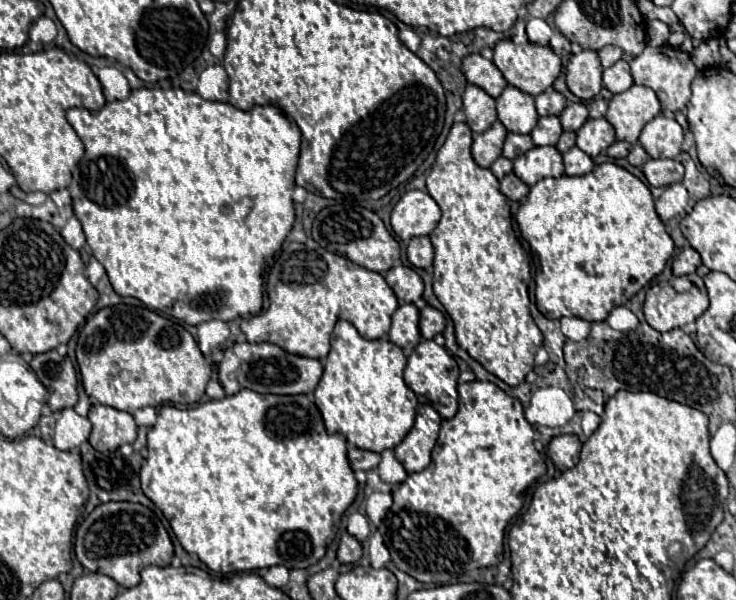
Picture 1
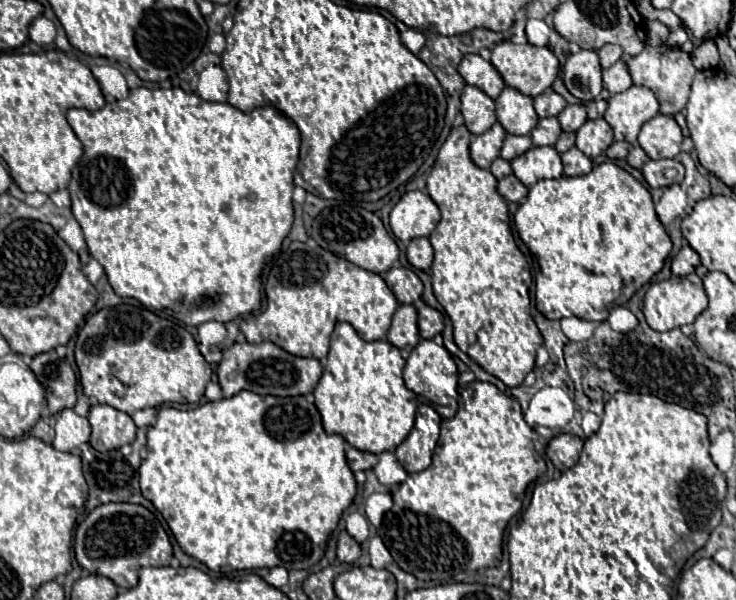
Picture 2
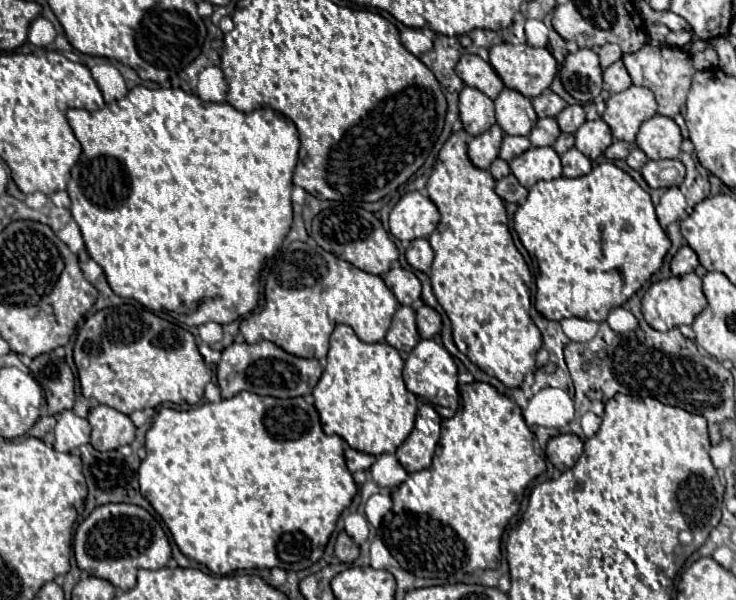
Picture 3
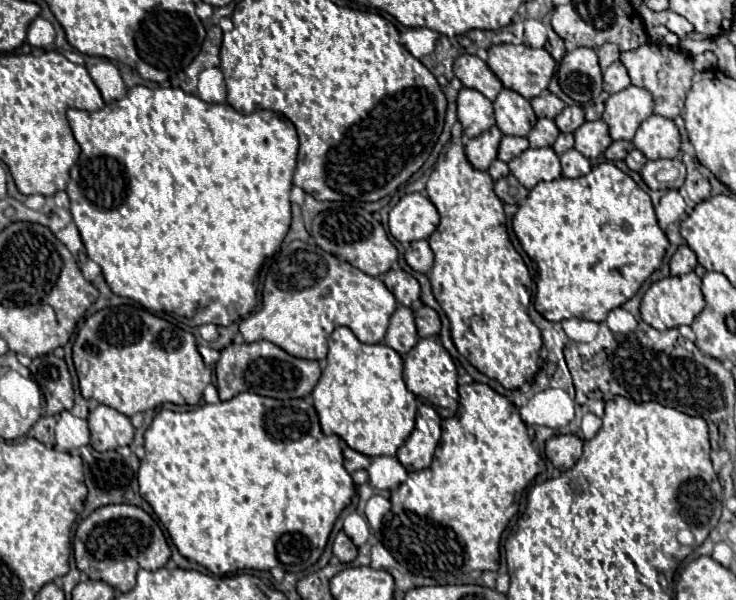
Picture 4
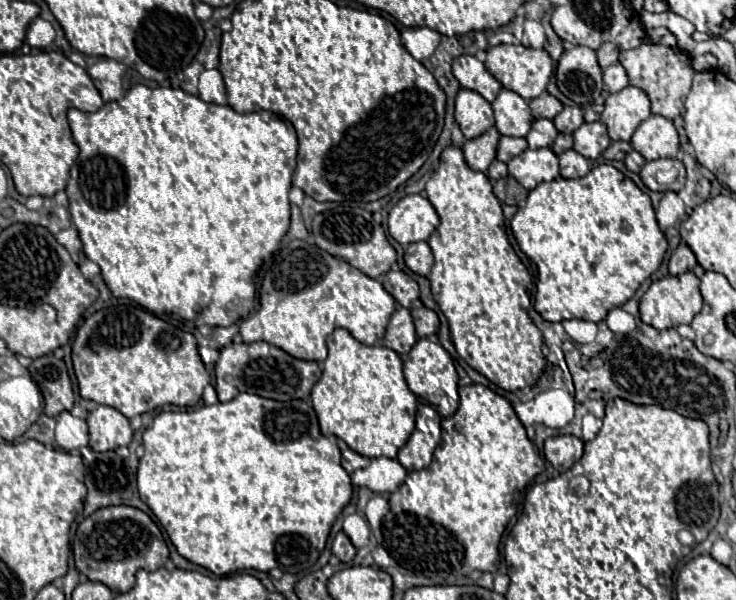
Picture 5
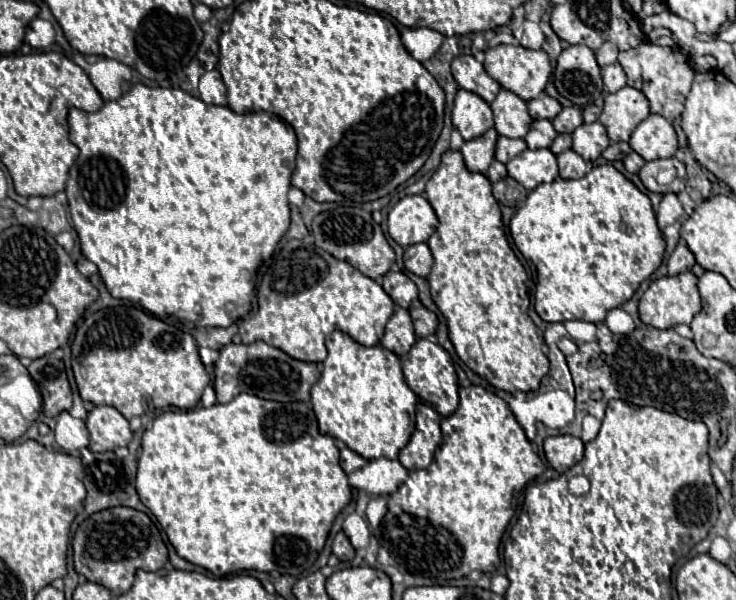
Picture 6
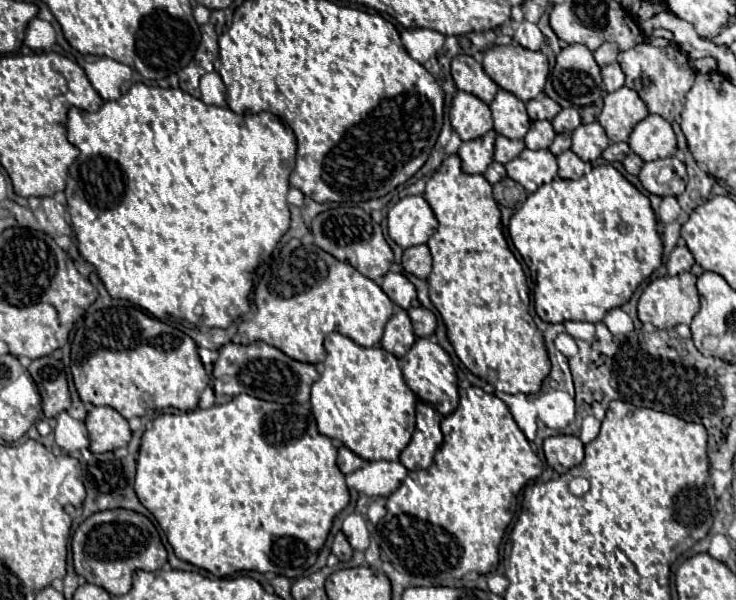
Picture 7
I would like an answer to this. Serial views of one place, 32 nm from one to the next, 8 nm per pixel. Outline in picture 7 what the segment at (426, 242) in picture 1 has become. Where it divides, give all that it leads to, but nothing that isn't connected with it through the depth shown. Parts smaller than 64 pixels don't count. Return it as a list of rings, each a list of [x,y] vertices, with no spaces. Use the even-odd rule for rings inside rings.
[[[420,244],[420,246],[406,248],[402,256],[402,266],[408,274],[414,274],[416,278],[426,280],[428,274],[432,272],[432,256],[430,256],[428,246]]]

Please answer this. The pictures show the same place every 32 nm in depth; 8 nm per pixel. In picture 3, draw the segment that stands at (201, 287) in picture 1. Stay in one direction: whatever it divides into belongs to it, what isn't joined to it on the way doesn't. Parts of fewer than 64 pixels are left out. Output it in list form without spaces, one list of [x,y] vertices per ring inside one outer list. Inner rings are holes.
[[[136,86],[128,92],[126,98],[122,98],[120,102],[106,104],[102,110],[96,112],[76,110],[76,108],[68,110],[68,122],[74,130],[74,136],[82,144],[82,156],[78,164],[72,168],[72,180],[68,182],[68,194],[72,200],[70,212],[76,224],[80,226],[90,258],[102,266],[114,294],[124,298],[134,298],[152,312],[178,312],[186,316],[192,314],[194,326],[206,322],[216,322],[226,326],[250,314],[258,306],[258,292],[260,292],[258,276],[266,261],[279,251],[282,240],[292,224],[290,192],[292,192],[292,174],[298,162],[298,148],[300,148],[298,130],[292,124],[292,120],[270,108],[260,108],[250,114],[244,114],[226,102],[224,104],[204,102],[196,94],[186,94],[180,88],[150,90],[144,86]],[[198,310],[202,310],[204,314],[202,318],[194,316]]]

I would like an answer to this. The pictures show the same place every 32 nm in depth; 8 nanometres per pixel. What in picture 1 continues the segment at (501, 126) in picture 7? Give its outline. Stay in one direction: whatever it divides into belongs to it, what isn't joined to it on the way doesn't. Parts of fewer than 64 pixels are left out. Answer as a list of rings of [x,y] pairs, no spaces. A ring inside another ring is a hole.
[[[506,86],[504,92],[496,98],[496,110],[498,120],[508,132],[514,134],[530,134],[538,122],[534,98],[514,86]]]

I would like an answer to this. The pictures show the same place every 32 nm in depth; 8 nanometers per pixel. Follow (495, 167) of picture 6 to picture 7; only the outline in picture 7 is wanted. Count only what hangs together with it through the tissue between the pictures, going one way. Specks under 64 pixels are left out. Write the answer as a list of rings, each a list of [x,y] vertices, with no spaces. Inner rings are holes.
[[[492,162],[484,174],[484,178],[490,182],[490,184],[496,184],[500,182],[502,178],[506,178],[506,172],[504,172],[504,166],[498,164],[498,162]]]

